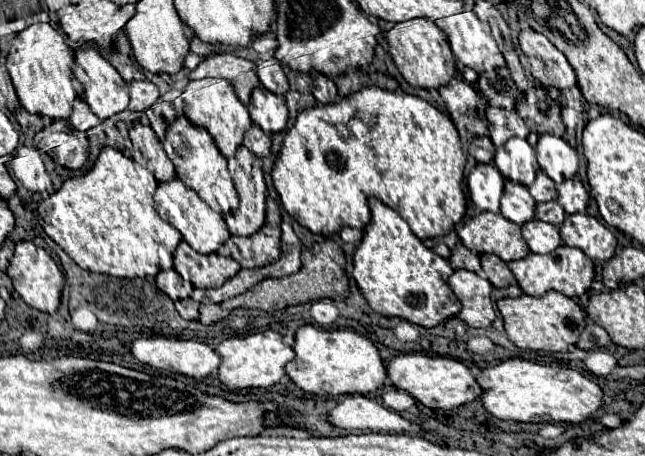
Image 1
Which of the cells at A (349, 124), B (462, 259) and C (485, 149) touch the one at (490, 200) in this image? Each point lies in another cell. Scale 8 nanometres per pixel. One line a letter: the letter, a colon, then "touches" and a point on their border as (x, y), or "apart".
A: touches (465, 190)
B: apart
C: touches (485, 163)

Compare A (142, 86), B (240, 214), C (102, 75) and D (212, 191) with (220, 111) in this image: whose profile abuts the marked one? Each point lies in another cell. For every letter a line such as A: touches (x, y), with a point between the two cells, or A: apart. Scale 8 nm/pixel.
A: apart
B: touches (235, 151)
C: apart
D: touches (209, 135)

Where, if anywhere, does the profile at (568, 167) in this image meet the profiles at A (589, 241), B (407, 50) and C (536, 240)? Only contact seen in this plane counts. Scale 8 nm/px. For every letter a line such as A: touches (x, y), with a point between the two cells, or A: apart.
A: apart
B: apart
C: apart

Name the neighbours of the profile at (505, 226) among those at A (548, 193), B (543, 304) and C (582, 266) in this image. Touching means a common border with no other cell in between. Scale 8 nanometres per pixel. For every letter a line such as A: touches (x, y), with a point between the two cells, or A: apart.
A: apart
B: apart
C: touches (520, 259)

